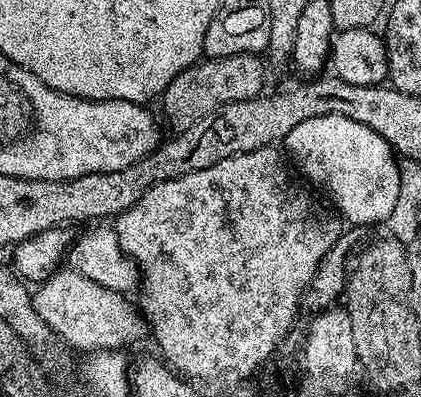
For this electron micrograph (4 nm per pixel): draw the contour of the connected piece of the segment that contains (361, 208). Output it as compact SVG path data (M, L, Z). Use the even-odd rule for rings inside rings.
M340 115L309 117L309 121L301 121L297 129L288 133L286 147L289 159L291 154L290 162L311 174L312 181L327 191L328 197L336 203L338 214L346 222L348 219L349 224L379 223L396 214L402 181L401 163L381 133Z

